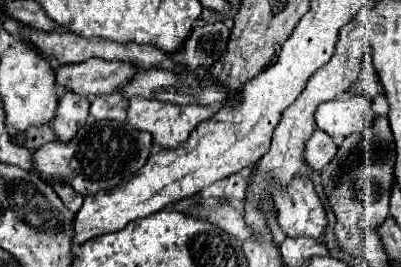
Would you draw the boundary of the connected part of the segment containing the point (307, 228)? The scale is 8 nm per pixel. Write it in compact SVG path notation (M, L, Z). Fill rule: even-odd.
M296 176L296 180L288 184L288 192L284 192L284 196L276 196L276 210L278 224L286 236L312 236L318 242L324 240L324 228L328 220L310 180L304 182Z

